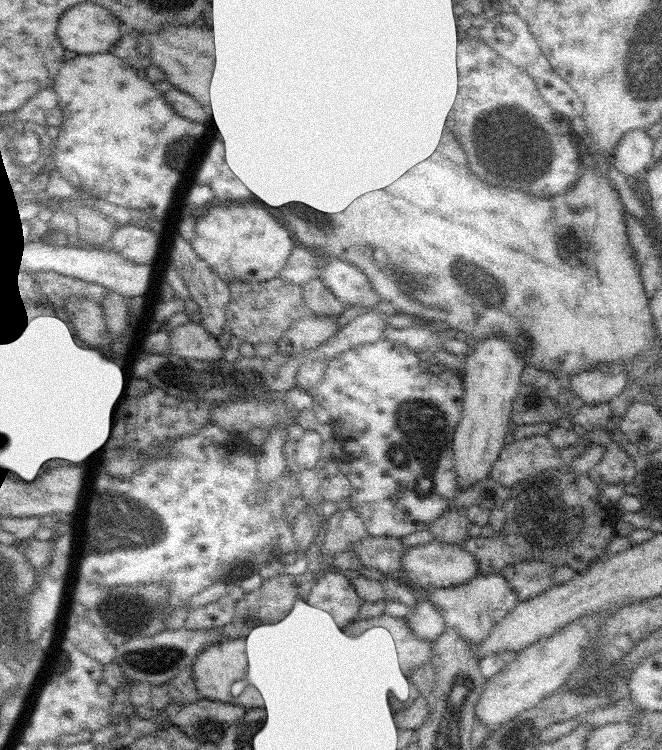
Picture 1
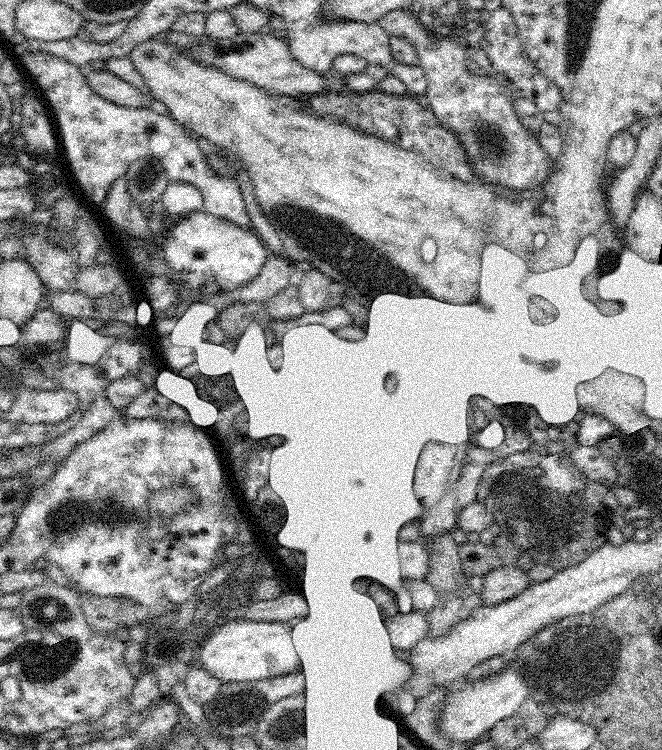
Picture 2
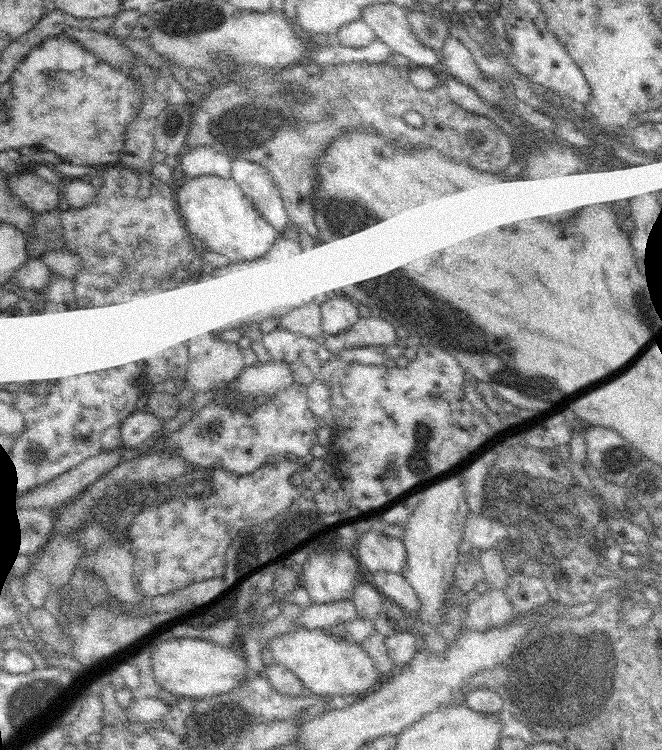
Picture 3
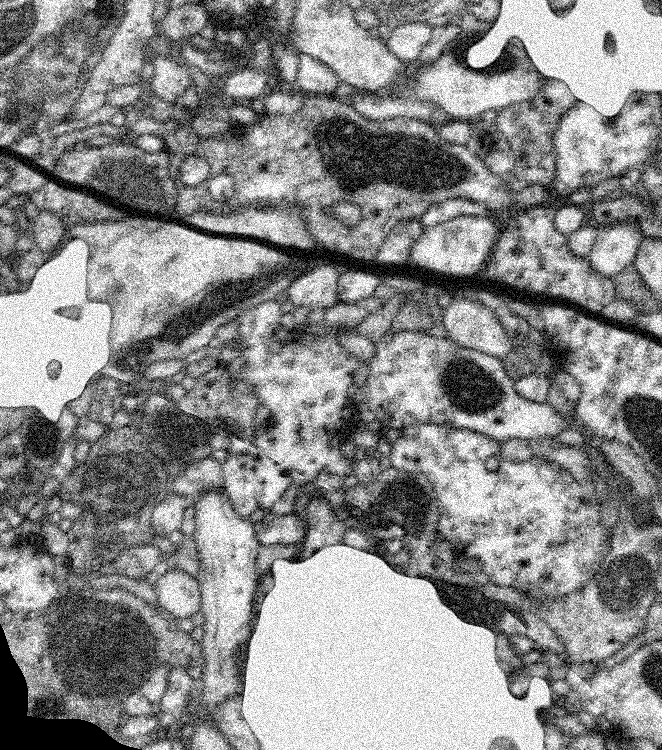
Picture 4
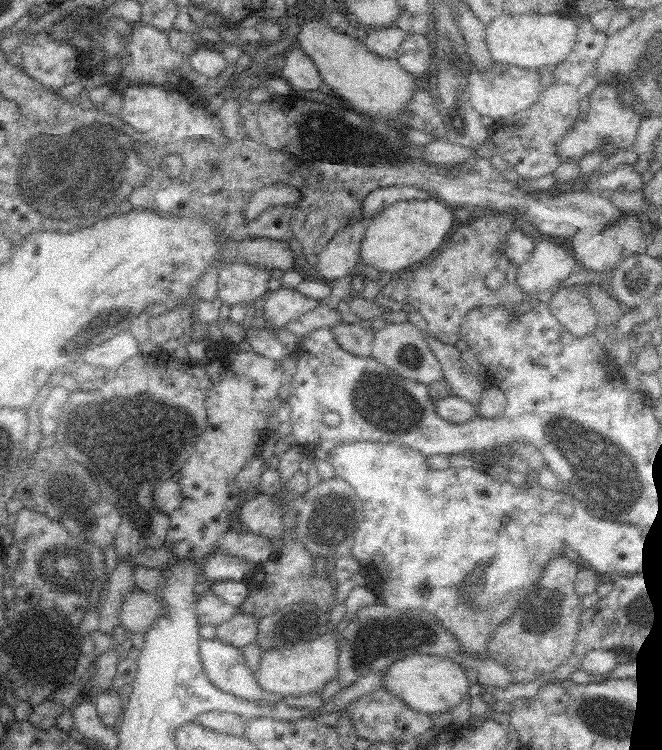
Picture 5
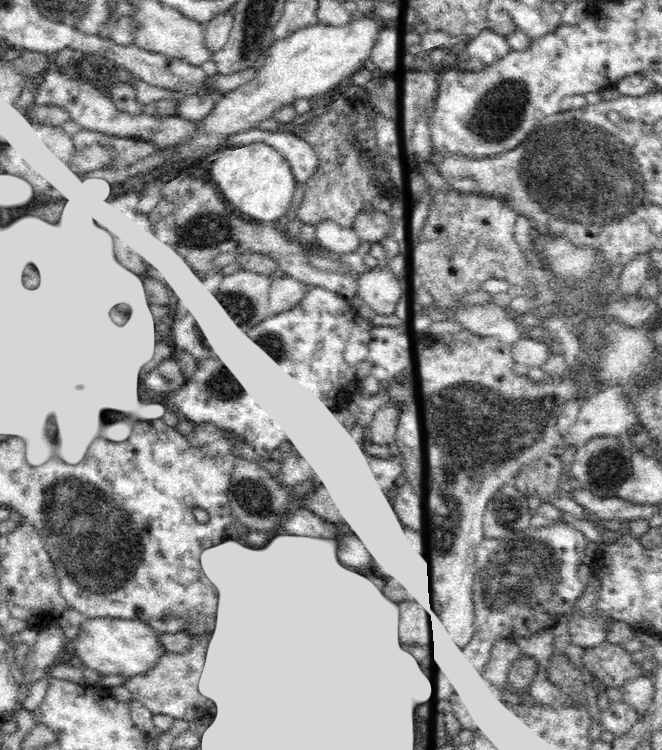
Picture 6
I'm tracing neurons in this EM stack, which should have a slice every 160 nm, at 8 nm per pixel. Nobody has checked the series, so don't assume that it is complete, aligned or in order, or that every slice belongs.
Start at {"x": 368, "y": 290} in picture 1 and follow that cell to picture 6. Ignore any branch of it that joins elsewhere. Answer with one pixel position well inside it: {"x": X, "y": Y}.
{"x": 380, "y": 288}

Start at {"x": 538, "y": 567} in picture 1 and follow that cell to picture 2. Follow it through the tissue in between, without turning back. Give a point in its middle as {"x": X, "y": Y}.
{"x": 503, "y": 583}

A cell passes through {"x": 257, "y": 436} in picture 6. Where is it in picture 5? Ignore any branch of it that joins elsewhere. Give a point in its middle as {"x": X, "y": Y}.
{"x": 564, "y": 396}

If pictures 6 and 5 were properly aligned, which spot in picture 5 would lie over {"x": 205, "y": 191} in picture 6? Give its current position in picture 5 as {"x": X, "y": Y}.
{"x": 460, "y": 249}

